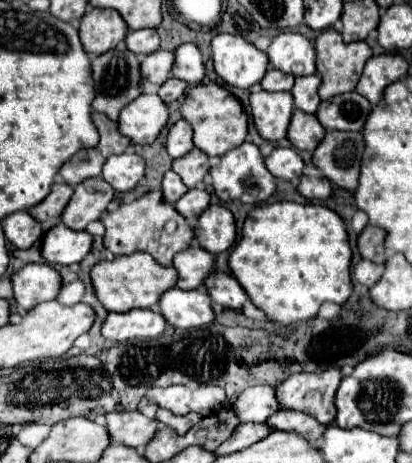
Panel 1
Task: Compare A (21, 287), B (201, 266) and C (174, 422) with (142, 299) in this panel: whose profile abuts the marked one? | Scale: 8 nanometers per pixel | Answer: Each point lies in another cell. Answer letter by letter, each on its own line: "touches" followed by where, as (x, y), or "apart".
A: apart
B: touches (176, 274)
C: apart

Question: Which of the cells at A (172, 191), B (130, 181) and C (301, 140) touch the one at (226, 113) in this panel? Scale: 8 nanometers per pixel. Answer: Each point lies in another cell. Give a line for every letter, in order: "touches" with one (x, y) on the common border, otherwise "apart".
A: apart
B: apart
C: apart

